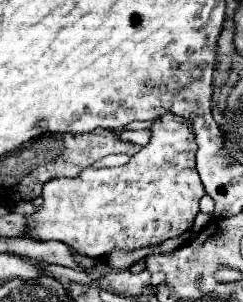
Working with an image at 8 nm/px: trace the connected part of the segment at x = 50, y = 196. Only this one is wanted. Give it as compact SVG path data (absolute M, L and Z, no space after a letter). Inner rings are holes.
M165 117L151 127L153 137L147 147L131 157L123 167L103 167L95 173L79 173L71 179L51 179L43 185L43 205L37 213L29 215L27 233L37 241L61 241L87 257L105 257L113 249L135 251L149 245L159 245L165 239L179 237L193 227L193 219L199 213L199 199L205 195L203 183L195 169L195 135L191 127Z

